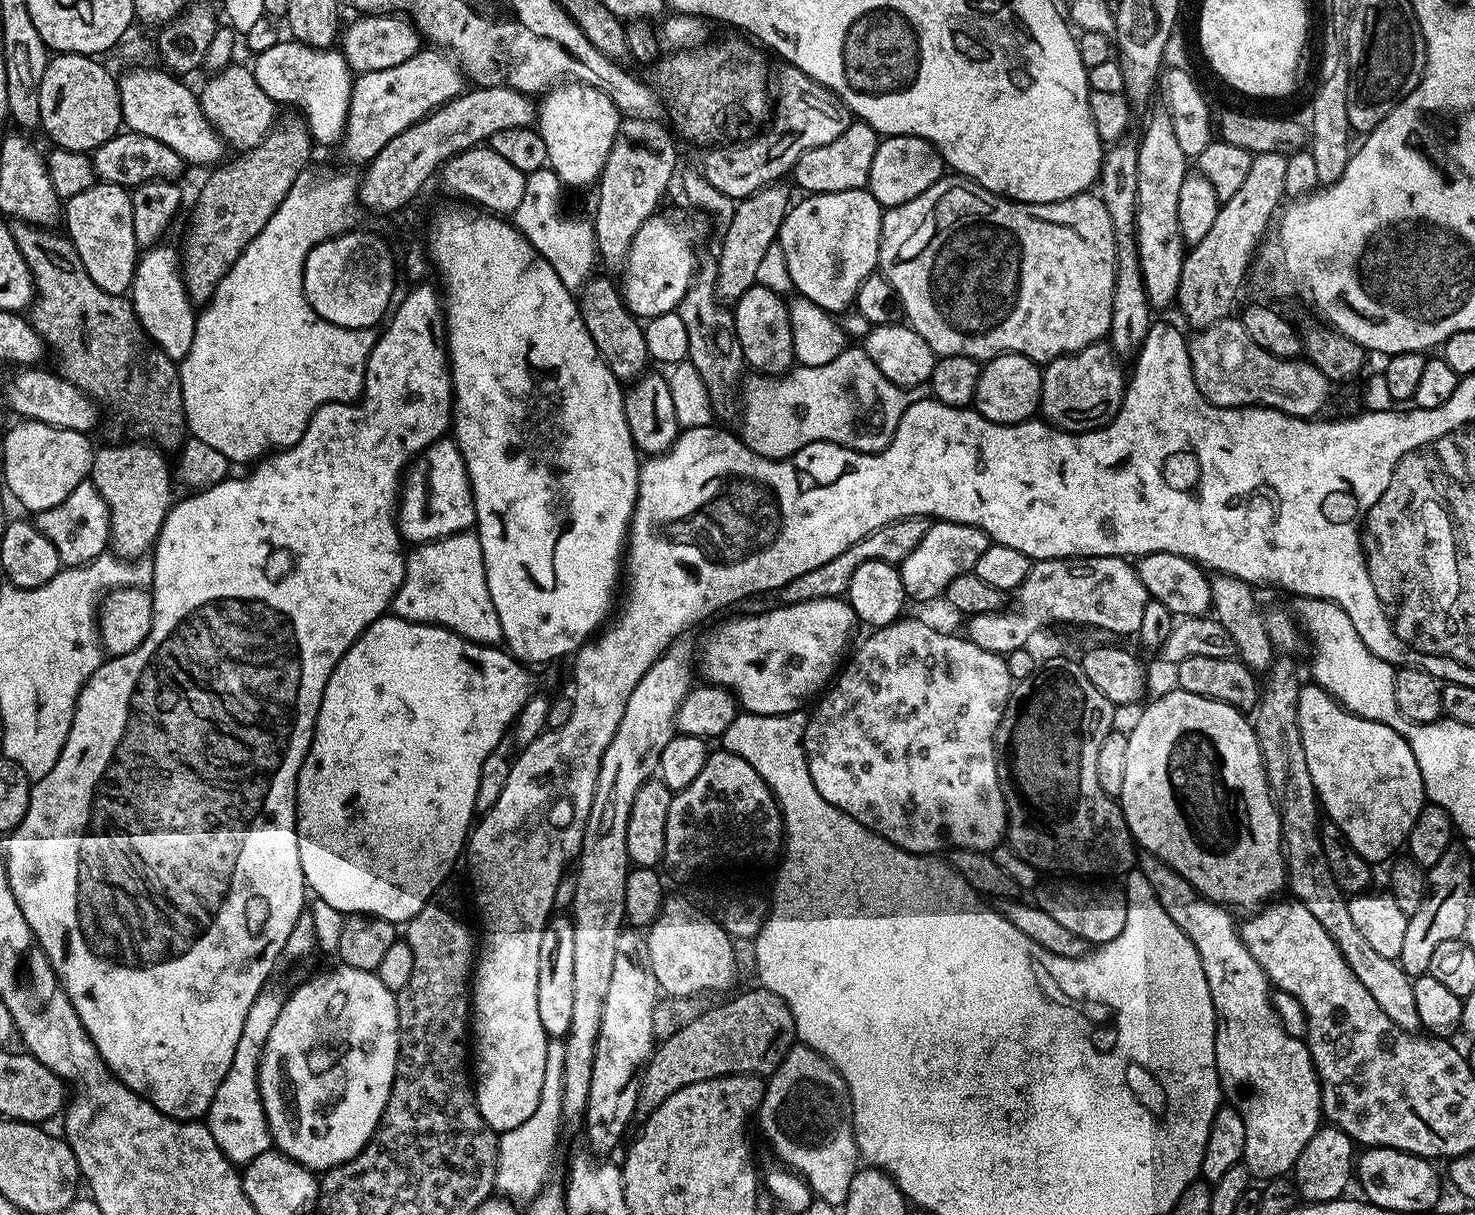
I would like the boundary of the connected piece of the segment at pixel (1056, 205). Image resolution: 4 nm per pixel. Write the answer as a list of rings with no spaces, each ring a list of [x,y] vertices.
[[[948,174],[941,178],[938,182],[934,182],[934,186],[930,186],[930,190],[926,190],[922,194],[918,194],[918,198],[914,198],[910,202],[906,202],[902,206],[894,206],[884,212],[882,218],[882,238],[880,239],[880,263],[878,265],[879,275],[892,287],[895,299],[900,299],[900,304],[904,307],[903,319],[909,328],[917,331],[918,334],[926,340],[927,345],[932,351],[936,352],[937,357],[942,356],[969,356],[981,362],[987,362],[993,356],[998,356],[1002,352],[1017,352],[1026,358],[1036,361],[1037,364],[1043,366],[1048,364],[1054,358],[1065,356],[1071,352],[1082,350],[1091,344],[1101,343],[1111,333],[1112,330],[1112,299],[1114,298],[1114,286],[1116,285],[1116,243],[1114,242],[1114,222],[1110,222],[1110,214],[1106,211],[1106,206],[1102,203],[1099,195],[1093,194],[1091,191],[1080,192],[1076,196],[1071,196],[1065,200],[1058,202],[1050,202],[1049,204],[1022,204],[1018,200],[1010,200],[1007,196],[995,196],[990,190],[986,190],[980,184],[975,184],[973,180],[967,180],[965,176],[959,174]]]

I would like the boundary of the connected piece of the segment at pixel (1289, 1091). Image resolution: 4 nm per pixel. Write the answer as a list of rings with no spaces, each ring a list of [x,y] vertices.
[[[1144,854],[1138,860],[1139,871],[1150,882],[1162,910],[1174,918],[1178,926],[1194,942],[1198,958],[1202,958],[1202,970],[1210,986],[1210,998],[1216,1011],[1216,1069],[1220,1075],[1220,1087],[1227,1103],[1242,1114],[1246,1126],[1246,1146],[1242,1163],[1248,1167],[1249,1177],[1267,1182],[1278,1176],[1288,1176],[1298,1162],[1298,1154],[1306,1150],[1306,1142],[1322,1126],[1320,1106],[1320,1079],[1312,1061],[1307,1043],[1301,1037],[1286,1034],[1280,1016],[1272,1007],[1272,992],[1268,976],[1254,962],[1254,954],[1246,950],[1240,937],[1237,921],[1232,921],[1233,913],[1225,905],[1215,904],[1201,896],[1182,874],[1178,874],[1168,864],[1151,854]]]

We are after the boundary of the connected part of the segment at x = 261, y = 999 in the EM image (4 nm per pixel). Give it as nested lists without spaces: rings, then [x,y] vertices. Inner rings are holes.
[[[266,986],[254,998],[250,1005],[250,1011],[246,1013],[246,1022],[242,1026],[242,1034],[238,1037],[238,1046],[234,1049],[234,1062],[230,1062],[230,1070],[226,1070],[226,1078],[222,1078],[222,1086],[218,1086],[218,1094],[214,1094],[214,1102],[210,1102],[206,1123],[214,1142],[220,1144],[220,1149],[225,1158],[230,1160],[236,1166],[248,1164],[258,1154],[269,1151],[273,1147],[272,1131],[268,1129],[268,1119],[264,1103],[260,1097],[260,1087],[258,1086],[258,1070],[260,1069],[260,1059],[262,1050],[266,1046],[266,1038],[270,1038],[270,1030],[274,1030],[274,1022],[278,1022],[278,1014],[282,1010],[285,997],[279,996],[272,989],[272,986]]]

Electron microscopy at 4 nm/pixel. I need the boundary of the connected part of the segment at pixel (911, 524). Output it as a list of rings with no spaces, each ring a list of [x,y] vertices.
[[[911,516],[890,522],[866,534],[866,538],[854,542],[854,546],[842,550],[838,558],[830,558],[830,562],[822,562],[822,566],[817,566],[814,570],[806,570],[806,574],[798,574],[798,578],[794,578],[786,587],[779,589],[778,596],[781,596],[784,604],[835,600],[843,597],[850,586],[850,578],[854,578],[854,570],[858,570],[858,566],[875,560],[899,566],[906,558],[906,554],[910,554],[910,550],[914,550],[914,546],[918,546],[918,542],[926,538],[929,523],[927,516]]]

